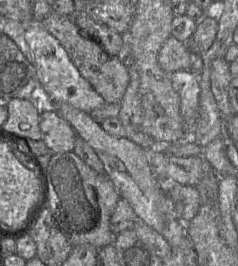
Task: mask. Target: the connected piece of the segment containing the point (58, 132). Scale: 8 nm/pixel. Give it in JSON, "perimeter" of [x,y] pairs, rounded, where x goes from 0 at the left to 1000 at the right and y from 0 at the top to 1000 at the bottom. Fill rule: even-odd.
{"perimeter":[[[176,414],[164,477],[181,508],[176,526],[223,575],[307,568],[324,508],[235,414]]]}

